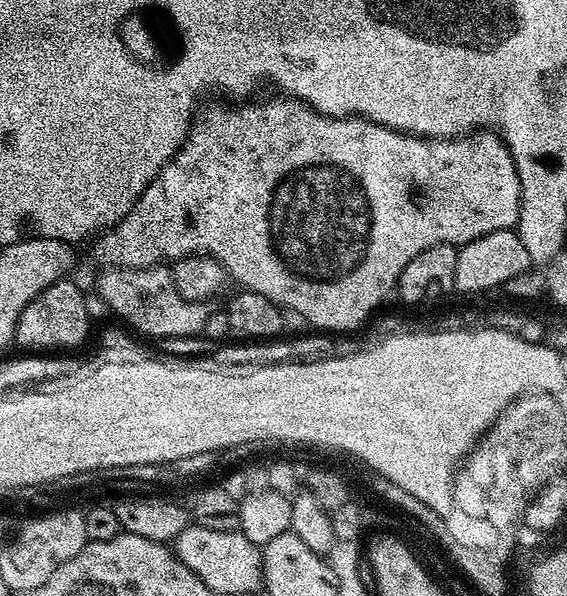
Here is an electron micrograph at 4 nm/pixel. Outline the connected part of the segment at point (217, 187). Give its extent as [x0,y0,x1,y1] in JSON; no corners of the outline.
[96,97,521,333]

